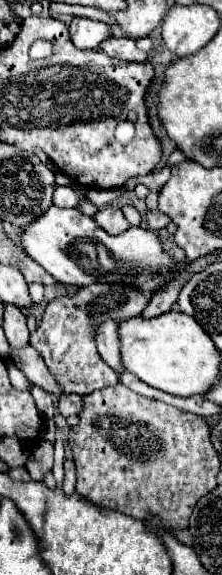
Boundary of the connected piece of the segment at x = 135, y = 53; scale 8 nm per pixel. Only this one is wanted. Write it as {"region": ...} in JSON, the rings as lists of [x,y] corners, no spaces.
{"region":[[[113,37],[113,39],[109,39],[109,43],[103,43],[99,49],[105,51],[107,55],[111,55],[111,57],[121,57],[125,61],[137,61],[137,63],[147,63],[149,61],[149,53],[139,51],[135,41],[125,39],[125,37],[123,39]]]}

